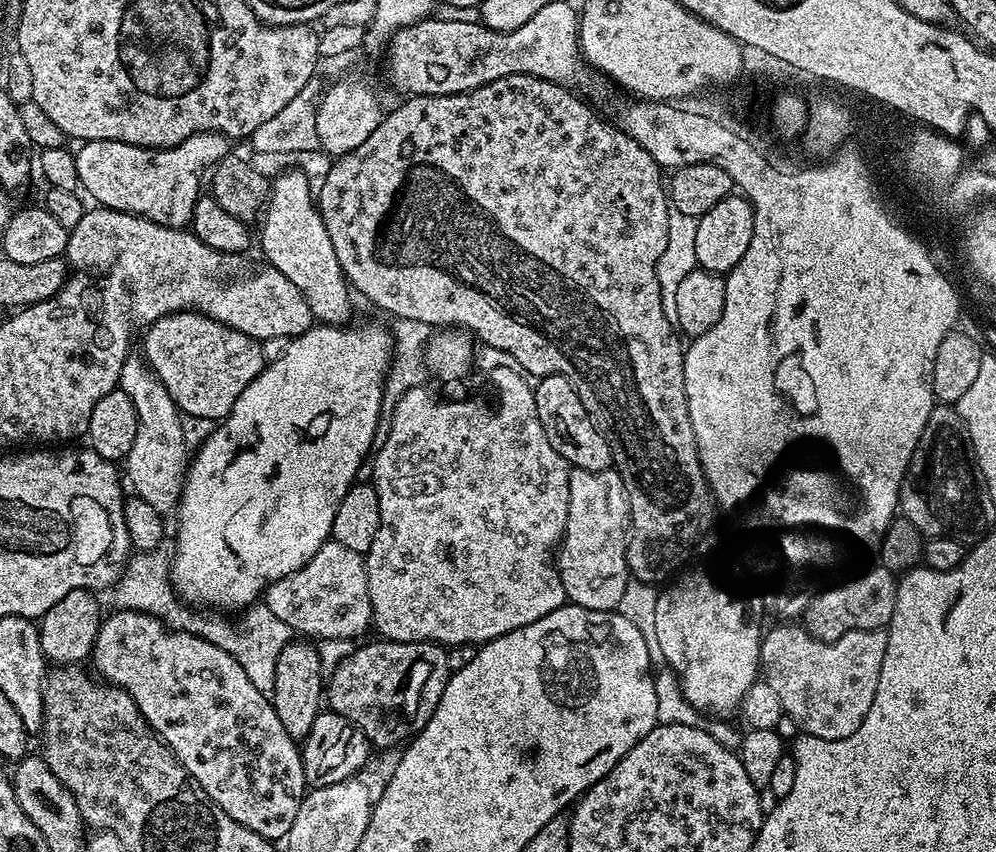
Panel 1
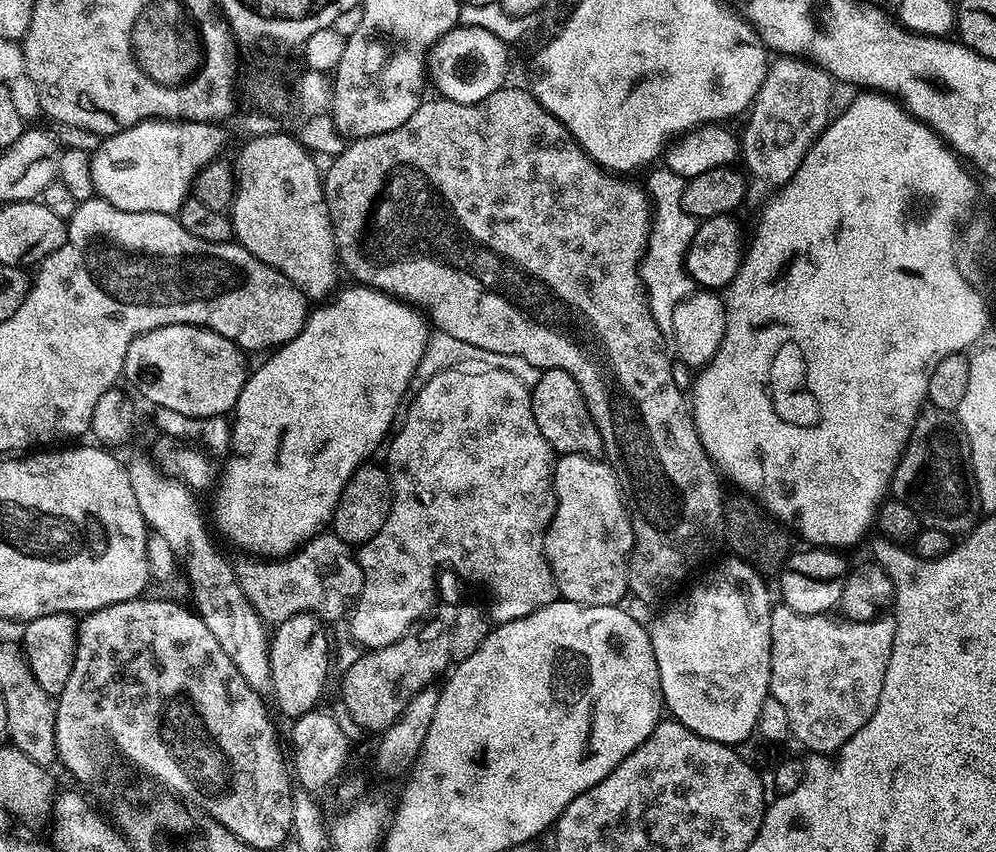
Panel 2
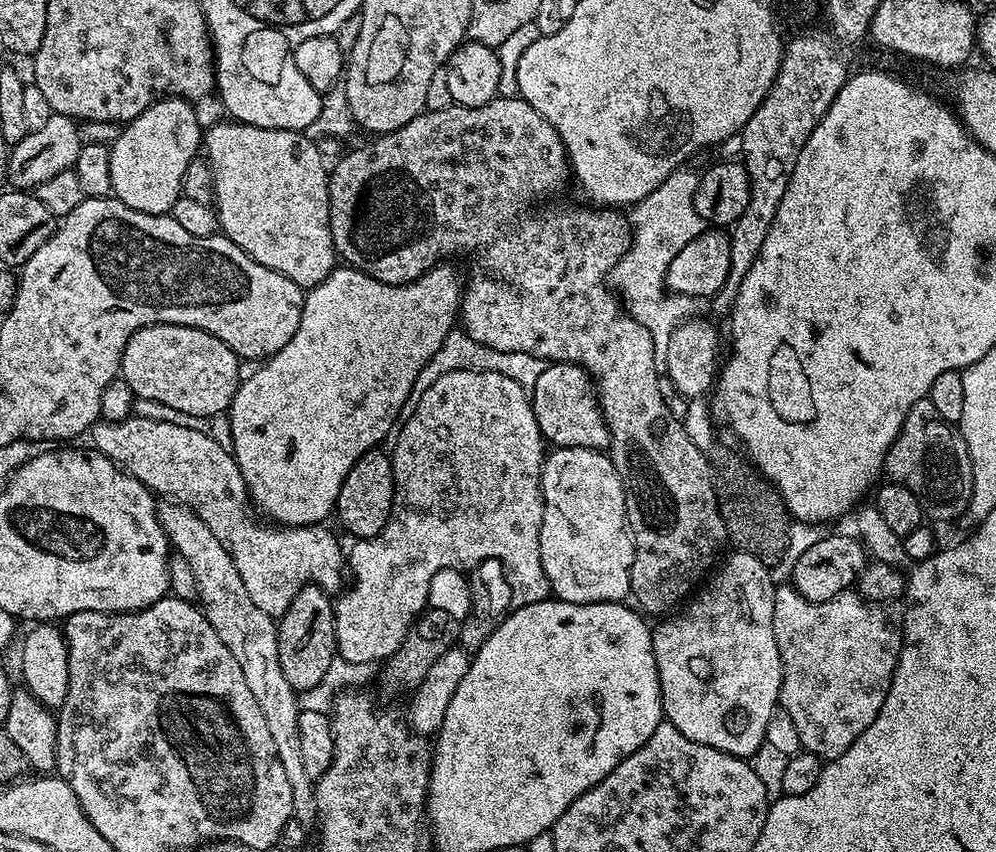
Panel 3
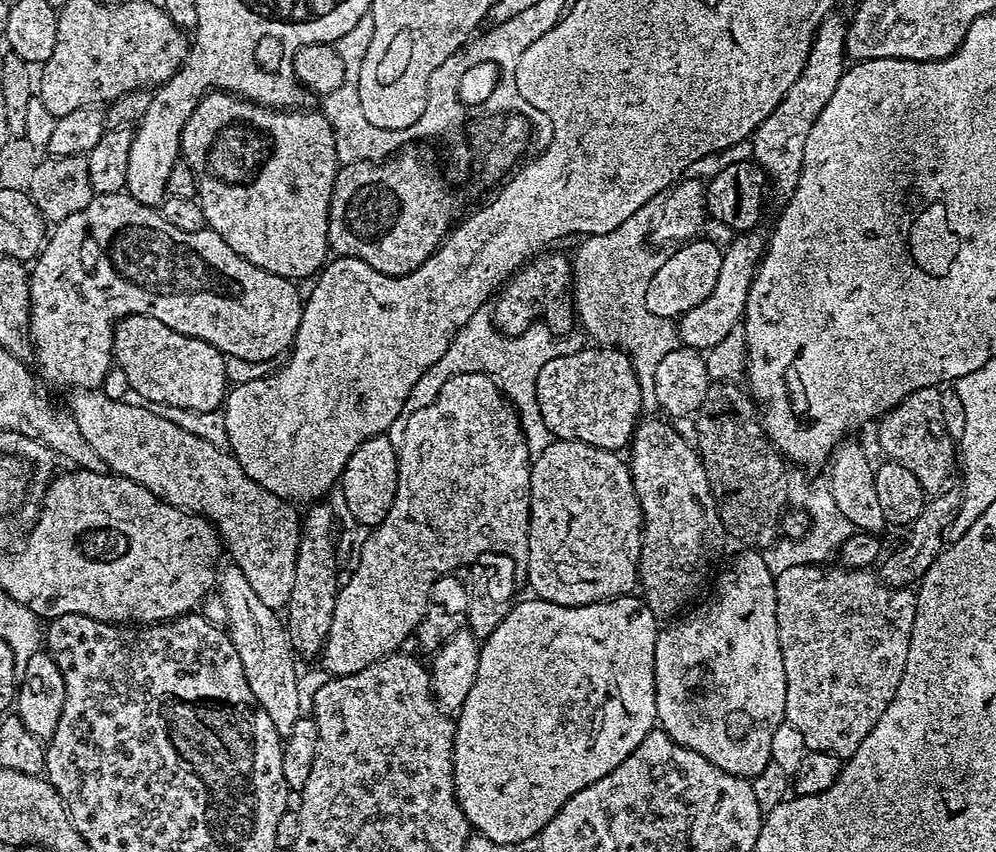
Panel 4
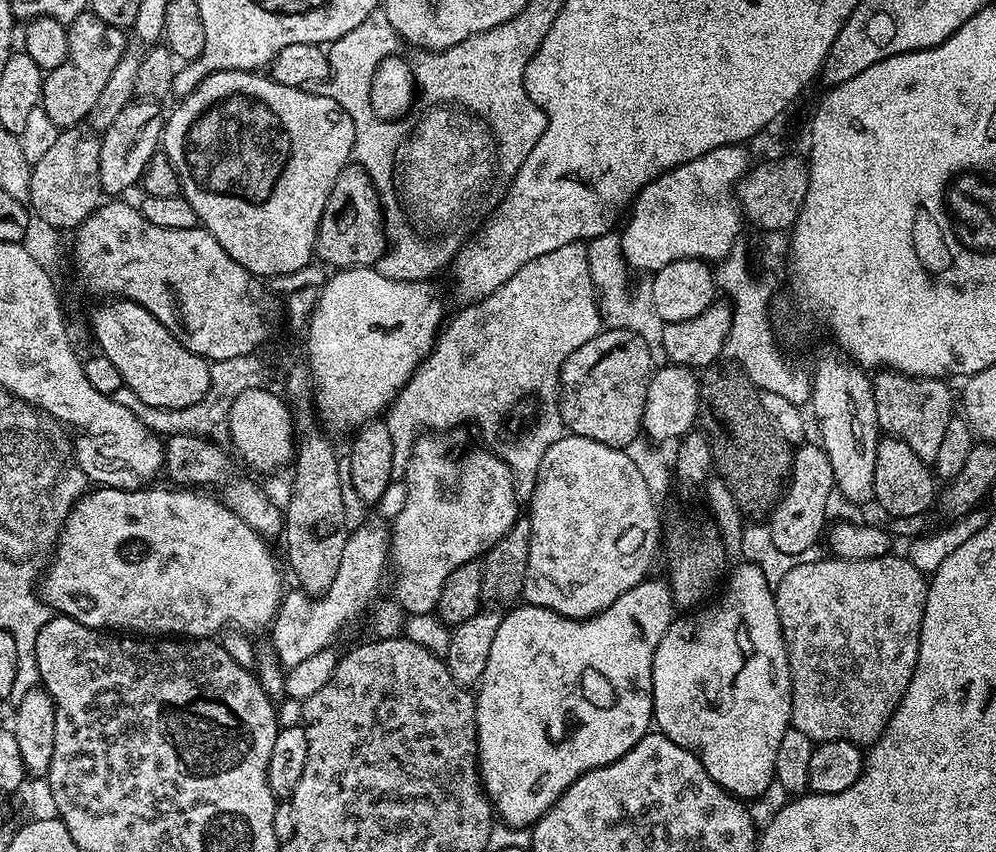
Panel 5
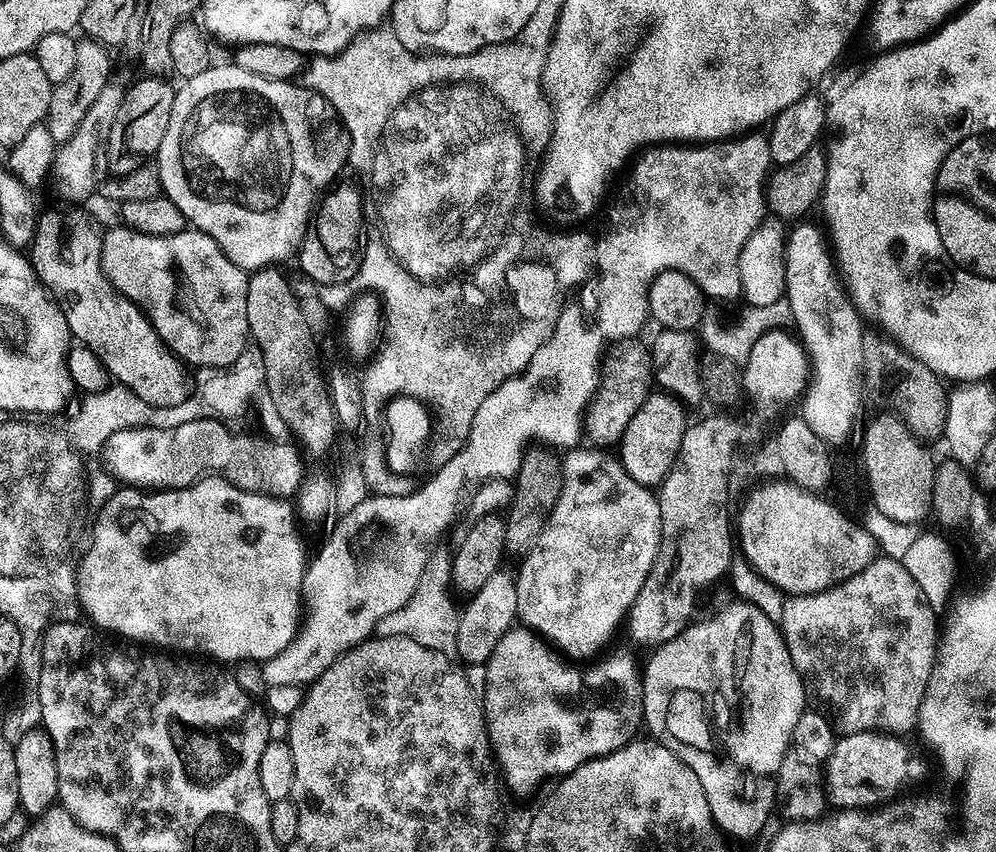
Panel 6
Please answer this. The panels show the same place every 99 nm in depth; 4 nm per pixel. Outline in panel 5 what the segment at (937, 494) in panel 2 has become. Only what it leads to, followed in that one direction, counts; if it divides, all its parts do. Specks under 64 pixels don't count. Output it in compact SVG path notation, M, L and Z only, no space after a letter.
M880 370L872 380L874 406L878 410L881 433L898 438L918 454L932 462L941 449L947 423L954 417L952 392L943 379L935 376L907 376L901 372Z

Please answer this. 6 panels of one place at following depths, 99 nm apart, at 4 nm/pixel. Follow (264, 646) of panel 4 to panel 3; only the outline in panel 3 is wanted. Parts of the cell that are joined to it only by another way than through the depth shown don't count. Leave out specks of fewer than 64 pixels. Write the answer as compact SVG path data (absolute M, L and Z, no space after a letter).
M164 502L158 508L160 525L168 536L169 545L175 555L186 560L190 571L194 574L194 582L199 592L199 603L202 605L204 617L210 626L226 642L226 650L234 654L238 666L242 666L242 675L246 677L246 686L250 686L250 694L254 694L258 707L266 718L266 726L270 729L270 738L274 742L274 750L278 750L278 762L282 762L282 770L286 770L286 779L290 782L292 795L292 811L295 818L305 826L316 819L316 793L314 782L306 769L302 767L302 745L298 739L298 718L302 711L298 694L293 691L290 682L286 682L286 674L282 674L282 662L278 662L277 621L271 616L262 614L258 606L246 594L246 586L242 586L242 577L238 575L230 554L222 547L222 542L214 538L210 526L202 522L189 508L175 502Z

